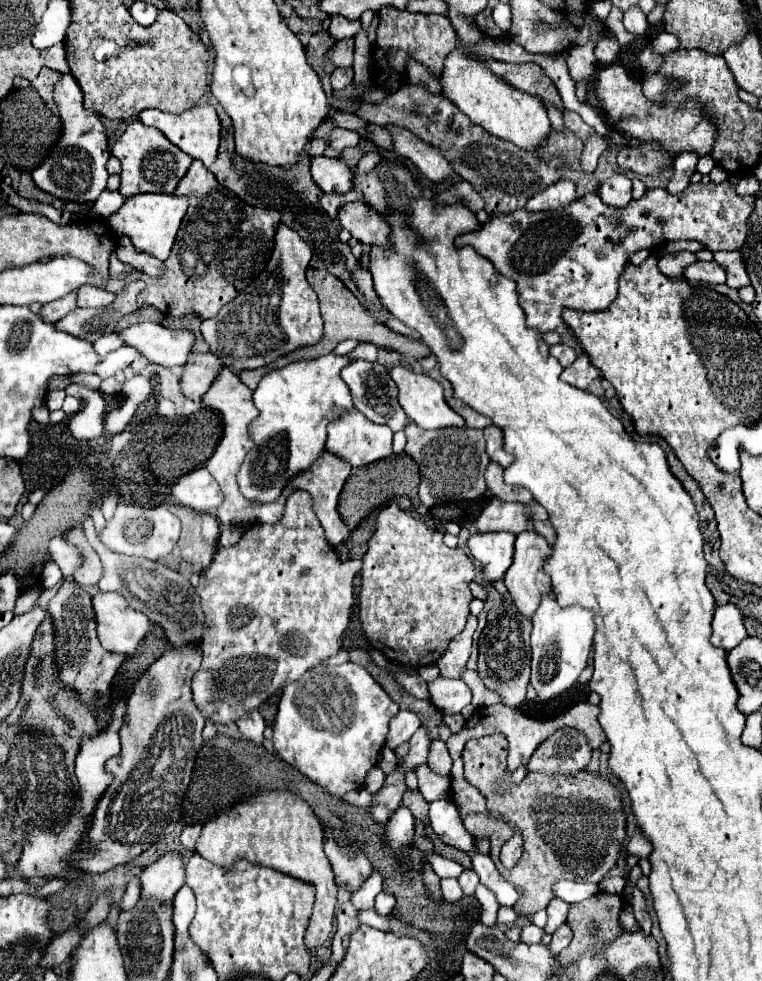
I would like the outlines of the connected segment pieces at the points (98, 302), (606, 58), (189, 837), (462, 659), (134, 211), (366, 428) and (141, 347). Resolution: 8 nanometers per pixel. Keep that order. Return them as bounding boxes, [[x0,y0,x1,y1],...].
[[78,286,114,308],[594,32,618,64],[180,824,200,850],[438,616,476,678],[108,194,188,260],[326,408,392,468],[116,322,194,392]]

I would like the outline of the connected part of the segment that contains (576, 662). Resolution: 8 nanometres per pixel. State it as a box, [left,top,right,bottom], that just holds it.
[532,592,596,702]

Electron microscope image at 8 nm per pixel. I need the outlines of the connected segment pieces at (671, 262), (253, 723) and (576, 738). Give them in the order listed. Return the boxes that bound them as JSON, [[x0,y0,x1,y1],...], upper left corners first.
[[658,252,696,278],[236,710,266,744],[528,728,592,772]]

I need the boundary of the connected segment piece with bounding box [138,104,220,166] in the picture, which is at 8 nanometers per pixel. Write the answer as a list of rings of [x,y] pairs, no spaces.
[[[208,104],[194,106],[192,110],[186,110],[182,114],[168,114],[168,112],[160,112],[160,110],[142,110],[138,114],[138,118],[142,124],[158,128],[174,146],[178,146],[192,158],[204,162],[206,166],[210,166],[216,160],[218,144],[220,144],[220,118],[212,106],[208,106]]]

